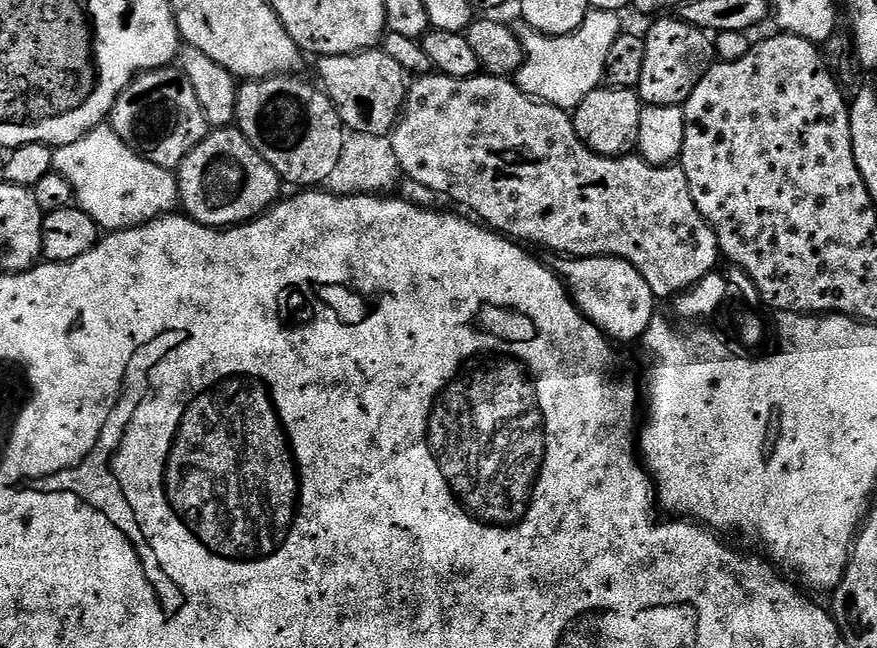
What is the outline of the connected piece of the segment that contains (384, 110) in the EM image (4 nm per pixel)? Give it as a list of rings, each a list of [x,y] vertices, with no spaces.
[[[374,47],[349,56],[322,56],[319,57],[318,64],[319,83],[338,110],[348,132],[380,136],[391,133],[404,110],[410,76],[402,66],[398,66],[398,62],[394,62],[394,58],[390,58],[390,54]]]

